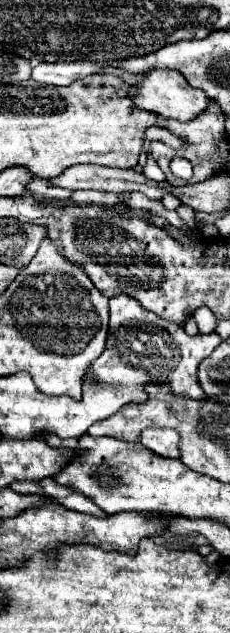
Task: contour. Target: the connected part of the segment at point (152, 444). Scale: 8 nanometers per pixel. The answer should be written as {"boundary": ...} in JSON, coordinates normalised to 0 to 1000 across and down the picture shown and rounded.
{"boundary":[[[626,678],[609,684],[609,700],[722,725],[774,722],[774,694],[774,684],[748,678]]]}

